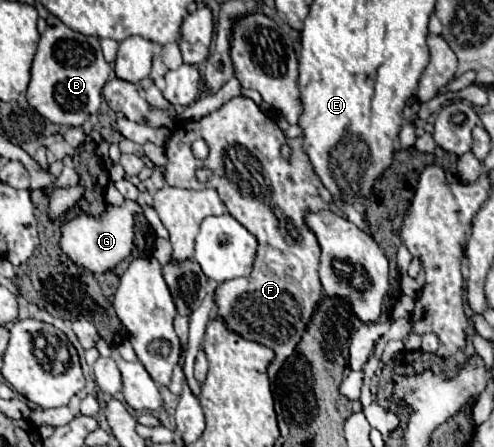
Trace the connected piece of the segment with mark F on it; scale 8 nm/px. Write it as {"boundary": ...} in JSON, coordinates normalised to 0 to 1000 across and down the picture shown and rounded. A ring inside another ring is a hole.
{"boundary":[[[478,215],[401,273],[368,273],[364,286],[372,291],[372,304],[344,309],[336,327],[340,416],[381,425],[433,421],[462,474],[522,537],[514,604],[502,635],[445,635],[433,653],[433,707],[453,716],[470,743],[498,761],[514,761],[555,783],[555,805],[543,814],[543,843],[555,859],[571,810],[595,787],[640,685],[660,667],[644,622],[648,550],[615,501],[615,474],[648,474],[656,447],[628,389],[611,322],[591,322],[555,264],[538,260],[506,219]],[[401,309],[417,313],[425,331],[417,358],[401,358],[385,336],[385,322]],[[575,322],[591,336],[587,358],[567,340]],[[405,371],[421,371],[433,385],[433,403],[405,412],[393,398],[393,380]]]}

